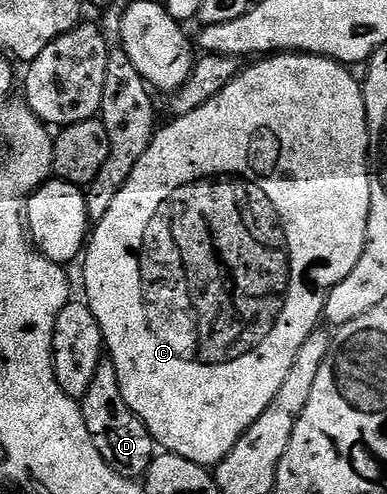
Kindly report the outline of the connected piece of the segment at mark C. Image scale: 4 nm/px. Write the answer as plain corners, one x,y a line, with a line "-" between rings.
281,52
261,57
253,62
256,62
253,66
248,66
245,70
243,67
237,73
235,80
226,84
226,88
222,88
222,92
218,92
218,96
214,96
214,100
202,104
186,116
172,118
169,126
161,125
157,129
150,148
146,148
146,156
142,156
142,160
138,160
138,164
134,164
134,172
130,172
130,180
126,180
126,184
122,184
122,192
118,192
118,196
114,196
114,201
110,203
110,209
106,212
106,216
102,216
102,220
91,227
90,237
82,255
85,294
83,297
98,320
100,331
104,337
107,357
114,364
114,368
118,368
118,384
122,388
122,396
126,400
126,404
130,404
132,411
142,420
142,424
150,432
152,441
161,451
177,454
186,460
194,460
194,464
209,468
215,468
226,457
230,448
234,448
234,444
238,444
238,440
246,432
246,428
250,428
250,424
254,424
254,420
258,420
258,416
262,416
262,412
266,412
270,400
274,400
274,396
278,396
278,388
282,388
282,384
286,381
286,375
294,365
294,356
298,356
298,348
302,348
302,344
306,344
306,336
310,336
321,325
326,296
342,280
346,280
346,276
350,276
350,272
354,272
364,251
368,235
368,217
370,216
368,117
366,116
364,91
358,78
348,71
351,69
345,63
336,62
333,58
321,58
318,54

